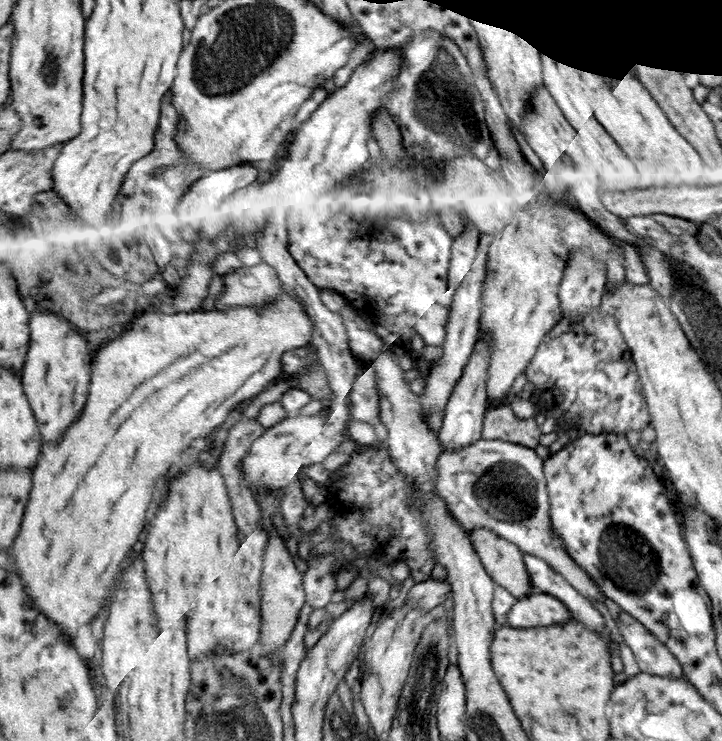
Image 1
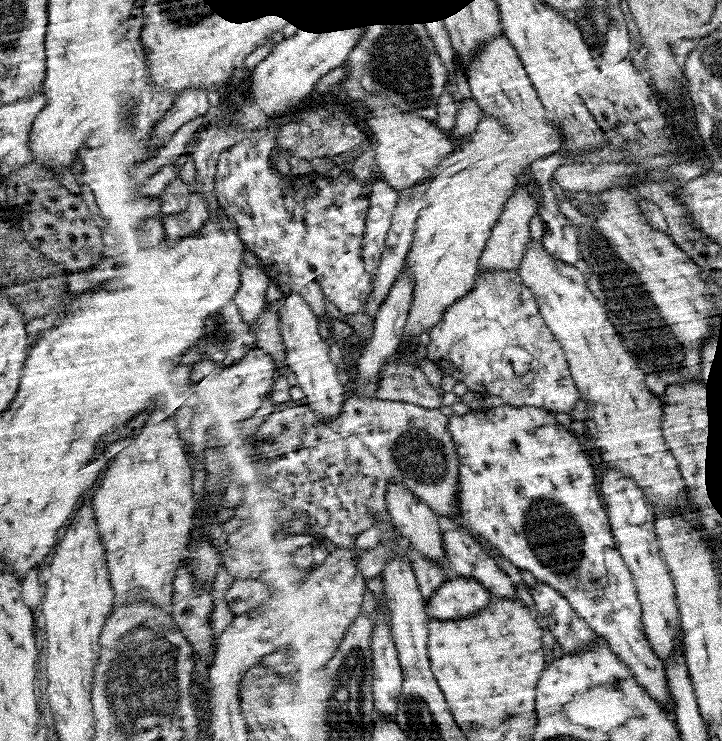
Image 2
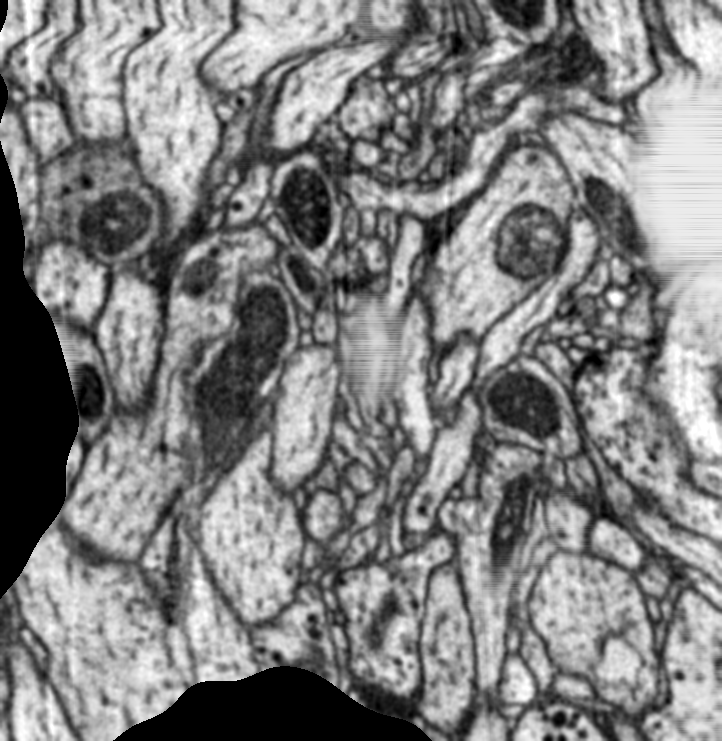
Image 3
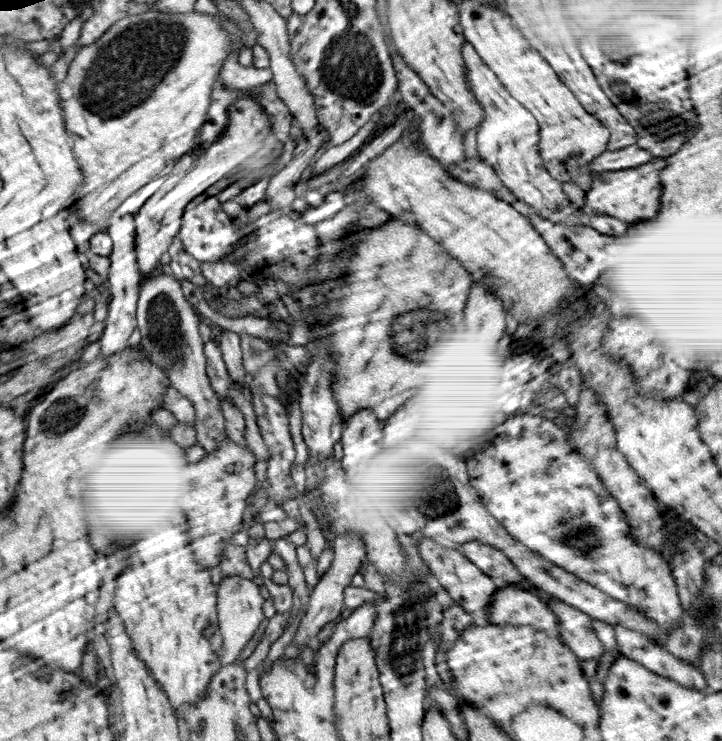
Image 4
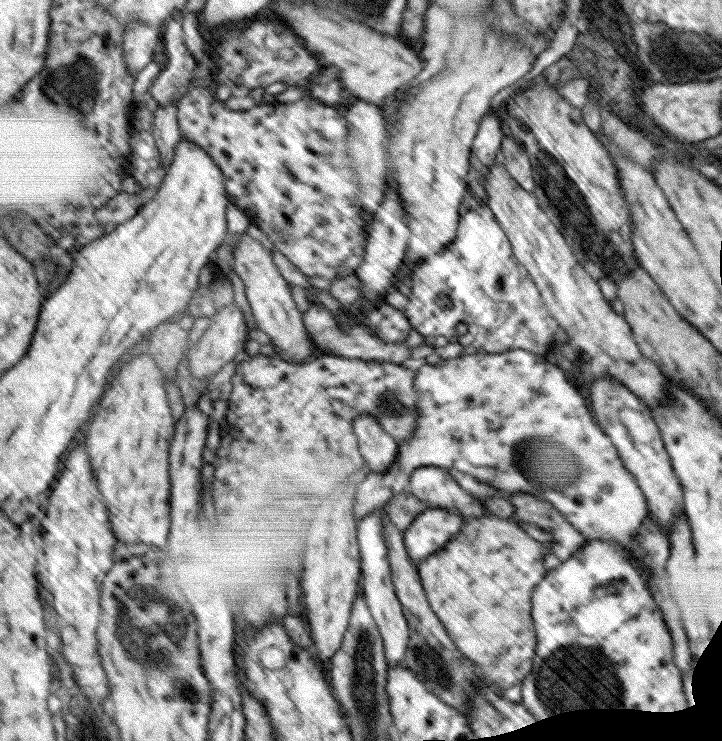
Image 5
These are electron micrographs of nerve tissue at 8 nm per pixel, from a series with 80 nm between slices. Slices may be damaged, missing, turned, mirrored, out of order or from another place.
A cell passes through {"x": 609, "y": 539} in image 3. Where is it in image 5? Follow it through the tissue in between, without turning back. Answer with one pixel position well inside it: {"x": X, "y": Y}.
{"x": 433, "y": 530}

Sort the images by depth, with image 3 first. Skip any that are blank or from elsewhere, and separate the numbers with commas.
3, 4, 1, 2, 5

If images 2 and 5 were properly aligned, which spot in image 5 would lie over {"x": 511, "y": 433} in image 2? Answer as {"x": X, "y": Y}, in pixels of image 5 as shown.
{"x": 488, "y": 375}

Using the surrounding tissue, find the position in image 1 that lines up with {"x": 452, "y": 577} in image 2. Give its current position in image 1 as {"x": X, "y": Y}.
{"x": 528, "y": 595}

